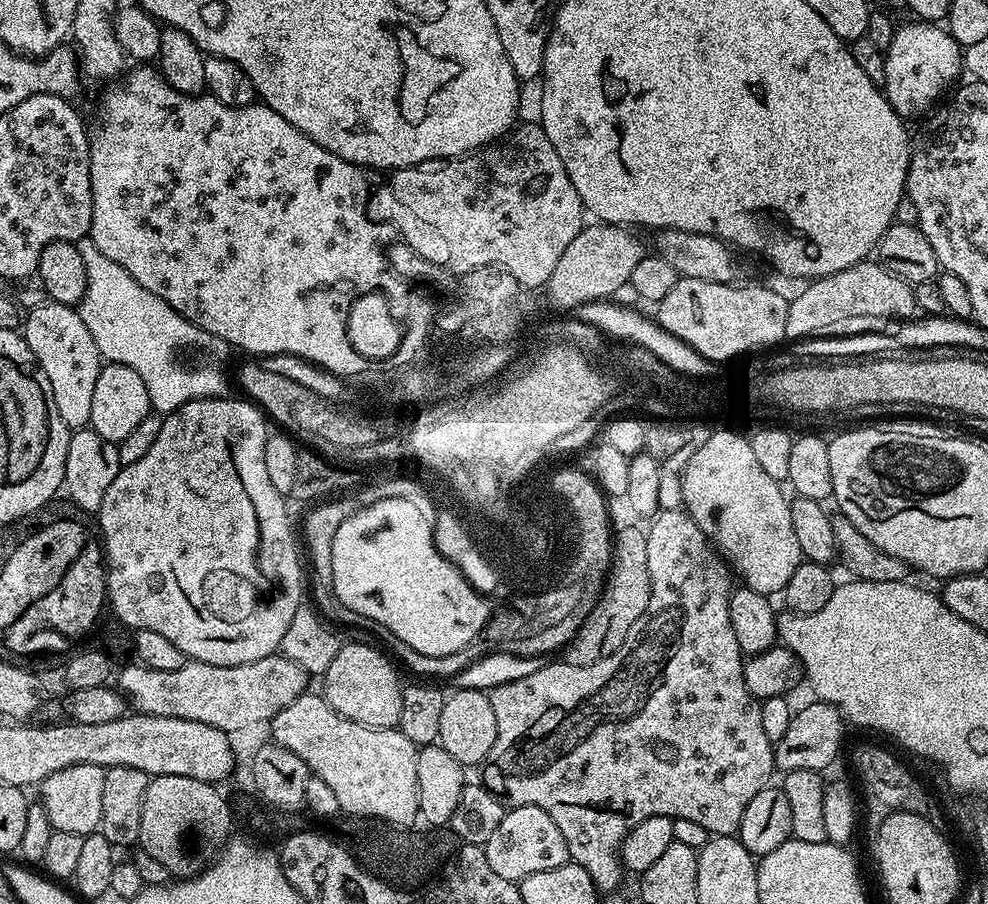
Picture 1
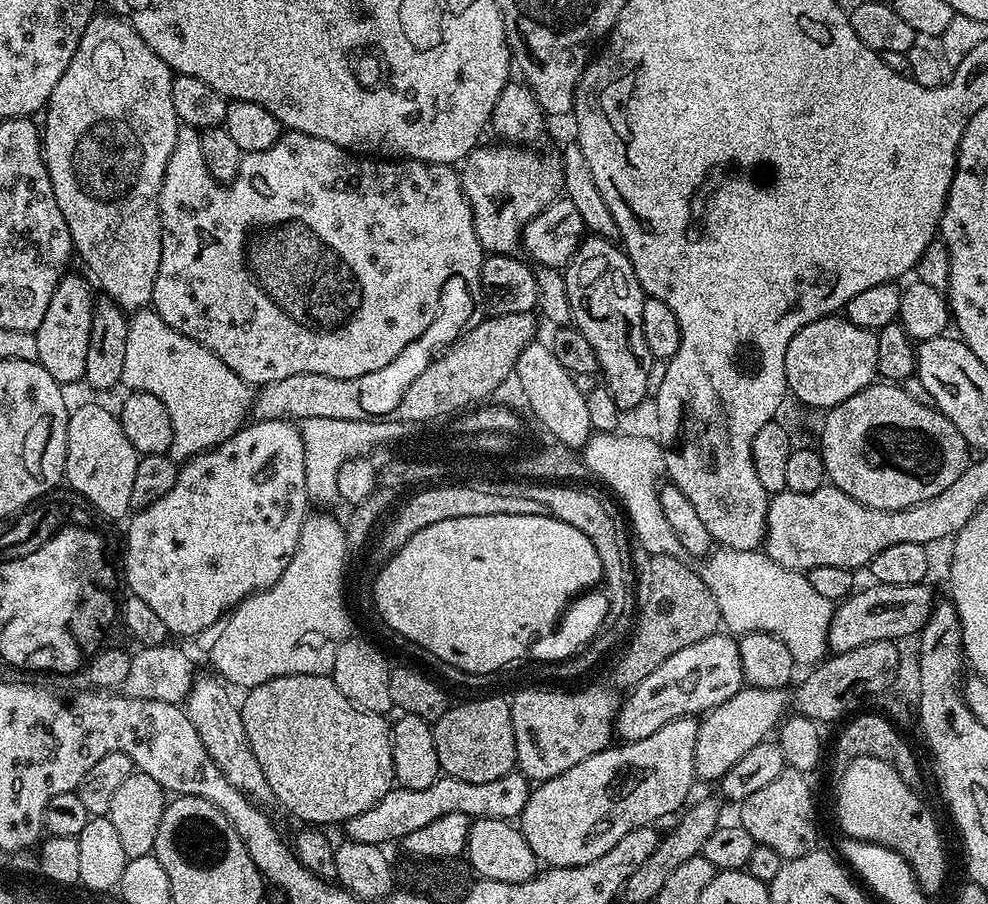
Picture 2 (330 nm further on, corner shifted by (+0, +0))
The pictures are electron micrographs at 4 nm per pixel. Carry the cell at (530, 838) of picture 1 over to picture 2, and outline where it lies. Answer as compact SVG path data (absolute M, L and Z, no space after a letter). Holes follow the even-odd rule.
M692 718L671 720L666 726L662 726L654 734L650 734L650 738L621 743L619 745L621 748L616 748L617 746L606 747L600 752L595 752L590 758L586 758L586 762L578 762L578 766L570 766L570 770L566 770L554 778L539 781L529 791L526 806L520 811L518 817L520 833L524 835L526 842L530 842L530 850L534 850L537 861L553 868L578 868L582 864L594 862L594 858L602 858L602 854L606 854L610 850L610 846L614 846L614 842L618 842L618 838L630 834L630 830L655 825L657 823L655 820L660 820L663 816L670 815L671 812L677 811L676 813L679 813L689 803L690 797L688 795L692 792L692 783L697 783L698 780L696 775L697 725L697 721Z

